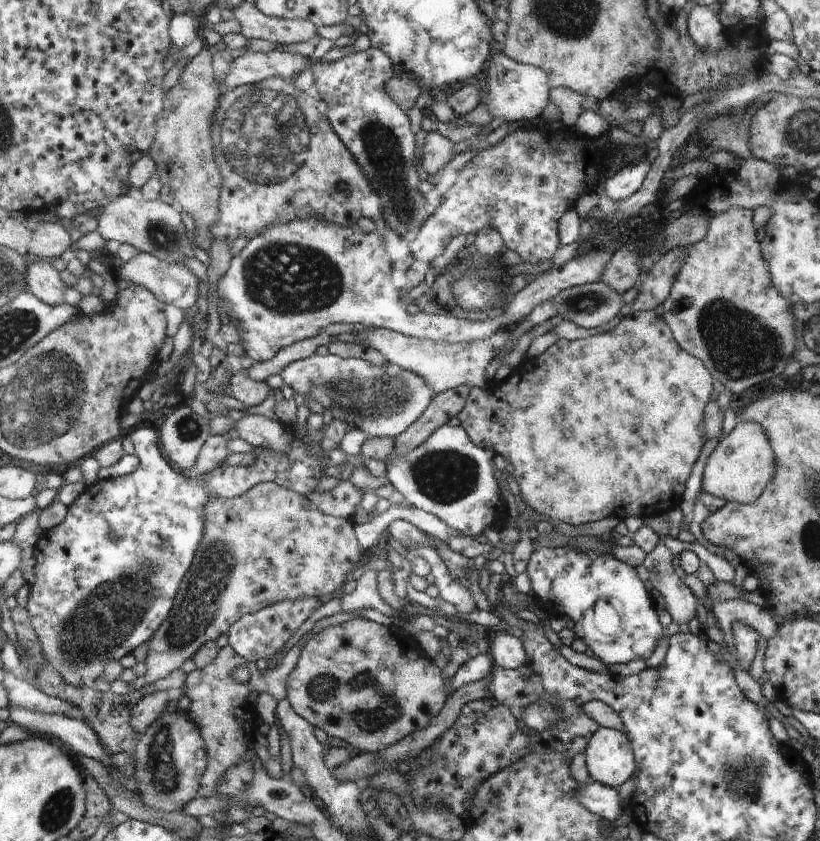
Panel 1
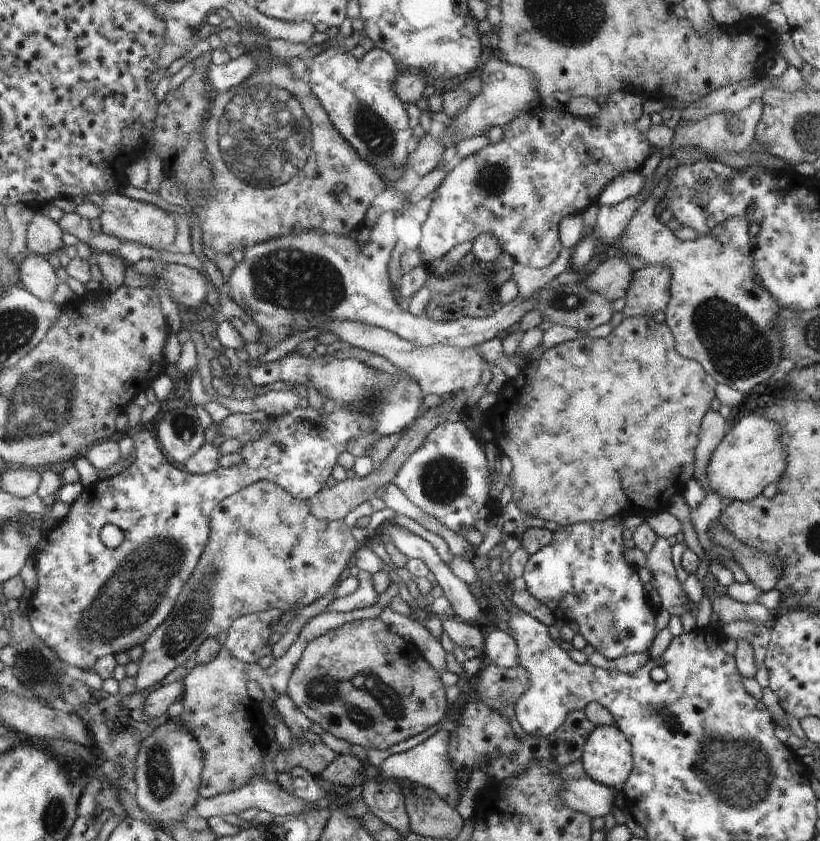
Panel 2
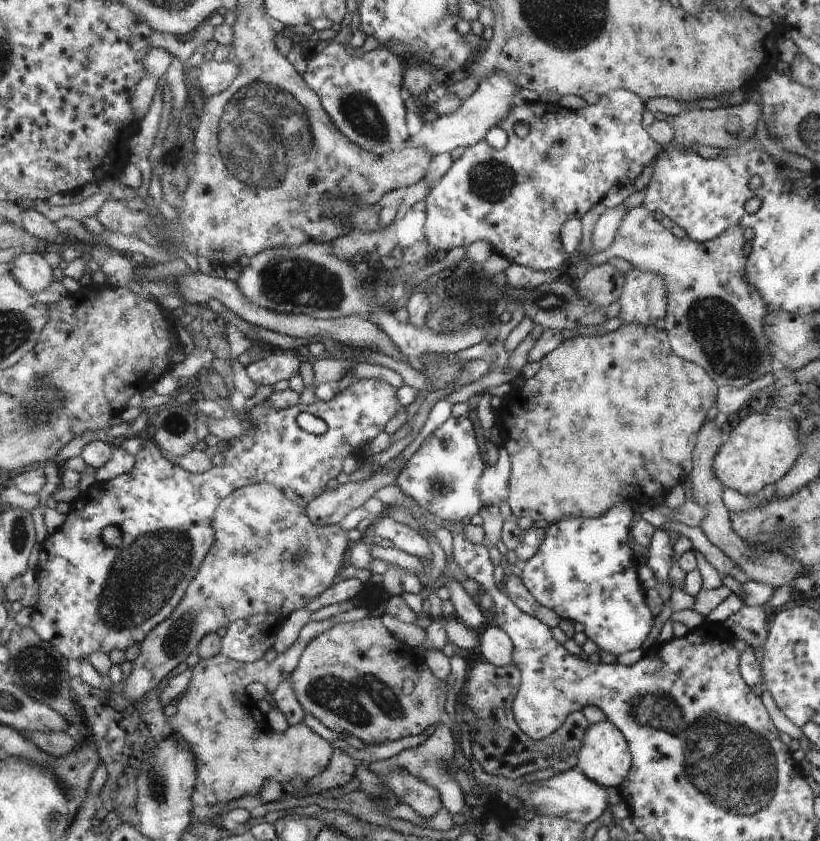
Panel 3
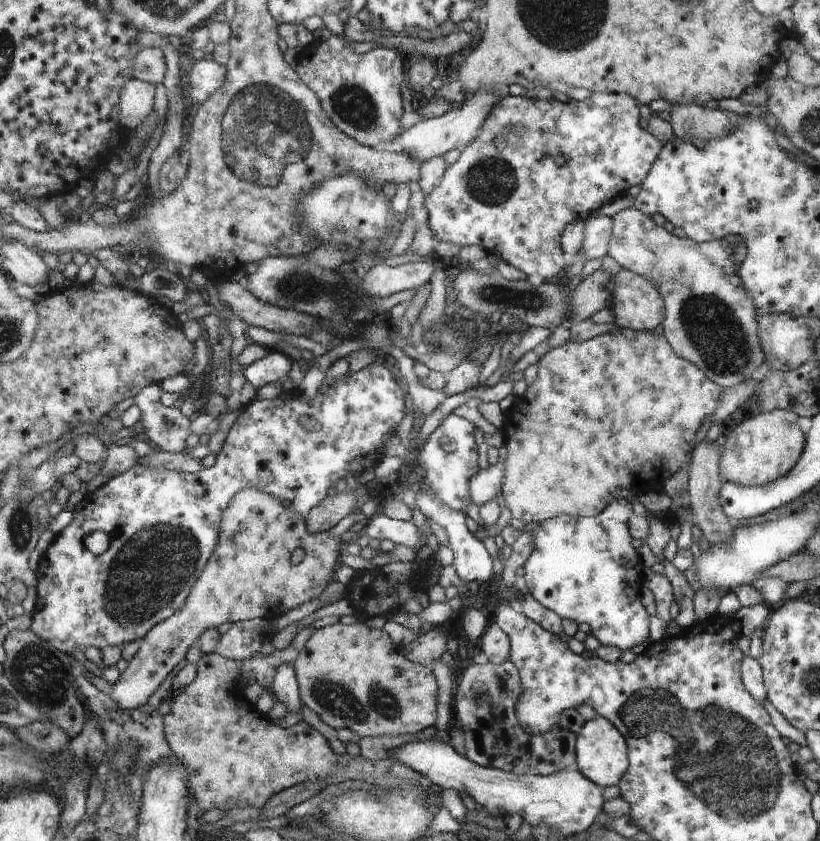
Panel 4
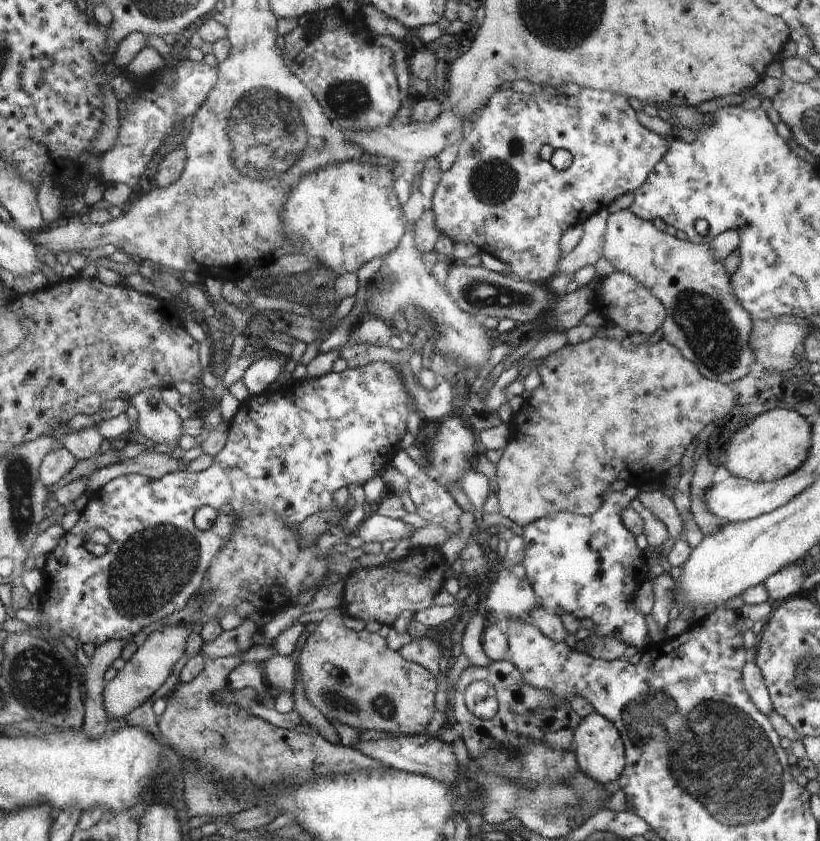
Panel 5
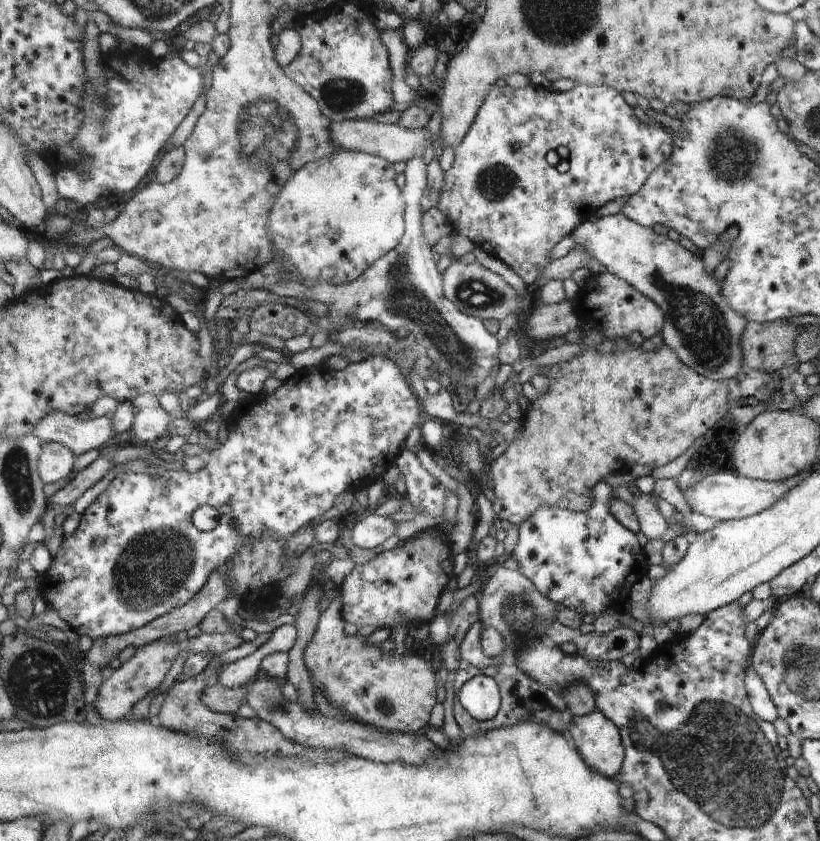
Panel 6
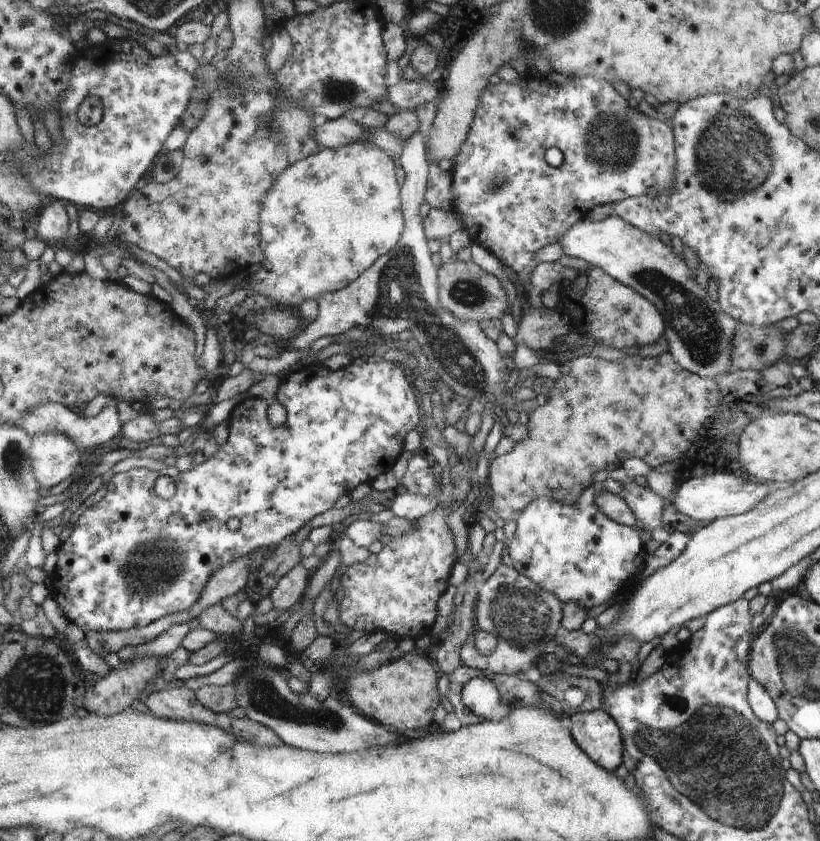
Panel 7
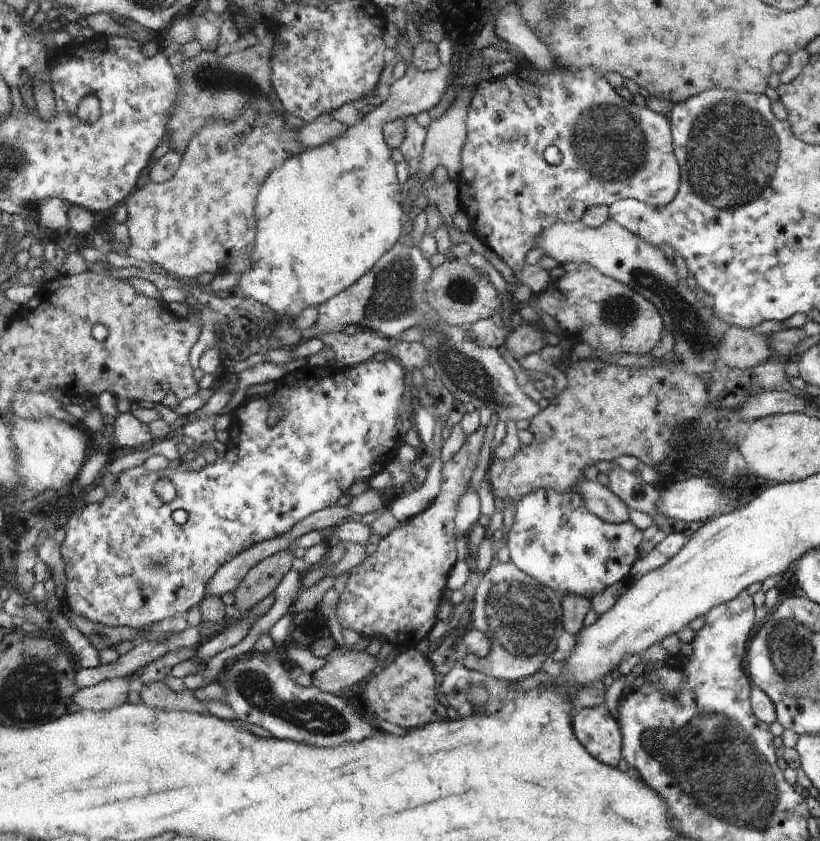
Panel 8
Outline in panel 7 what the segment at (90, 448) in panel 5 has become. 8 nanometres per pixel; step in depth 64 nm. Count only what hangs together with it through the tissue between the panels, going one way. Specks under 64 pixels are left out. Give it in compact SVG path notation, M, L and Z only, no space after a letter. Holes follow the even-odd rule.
M108 396L111 401L106 408L95 417L85 417L78 411L72 411L70 407L65 407L60 403L49 402L39 406L34 411L31 411L26 417L24 422L24 429L31 435L47 435L50 433L62 433L68 435L80 449L92 448L92 446L100 446L106 444L114 438L124 434L123 424L118 410L119 400Z

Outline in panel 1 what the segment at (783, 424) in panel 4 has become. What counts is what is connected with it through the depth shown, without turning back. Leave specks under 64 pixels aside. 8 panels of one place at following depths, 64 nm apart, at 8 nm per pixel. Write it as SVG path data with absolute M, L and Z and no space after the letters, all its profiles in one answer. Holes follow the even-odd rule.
M738 420L734 430L709 455L704 466L701 487L707 498L718 496L726 501L750 504L762 496L764 489L772 482L776 470L776 454L763 427L759 423Z

